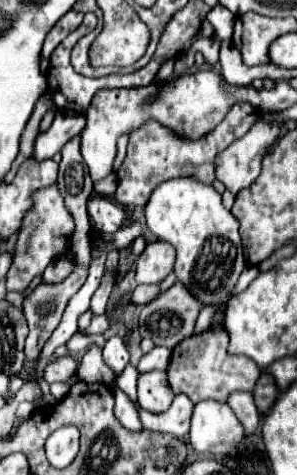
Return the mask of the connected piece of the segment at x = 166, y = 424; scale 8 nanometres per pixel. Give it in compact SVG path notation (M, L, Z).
M184 394L177 395L170 408L165 412L153 414L139 408L139 417L143 426L157 432L167 432L177 438L189 433L193 402Z

